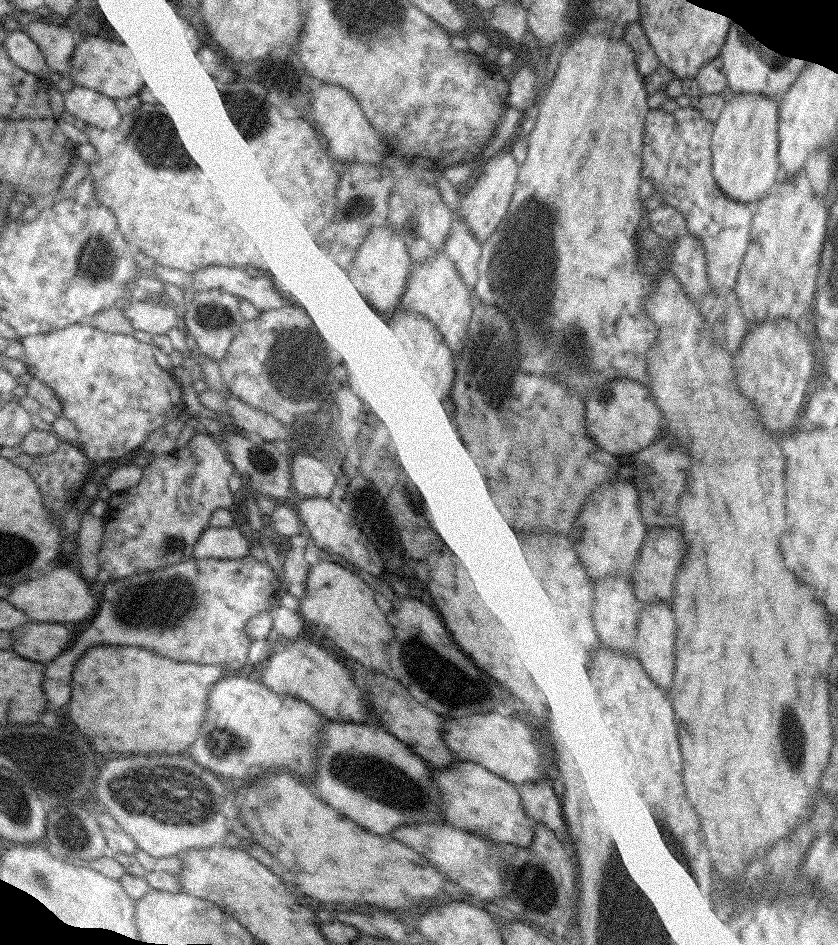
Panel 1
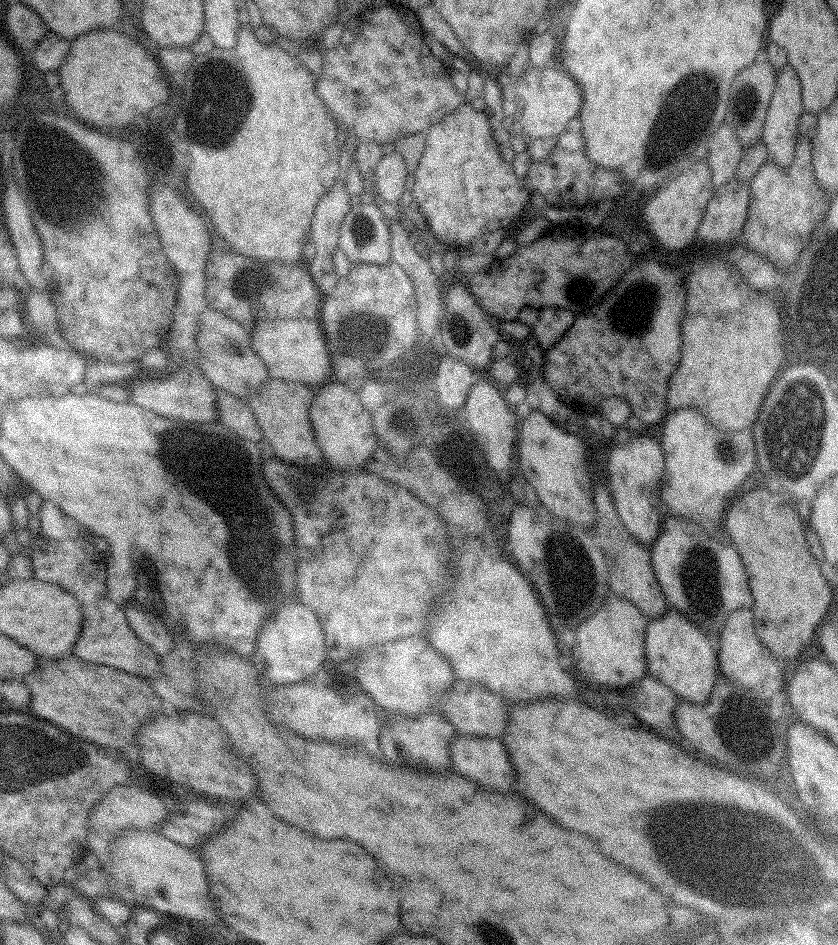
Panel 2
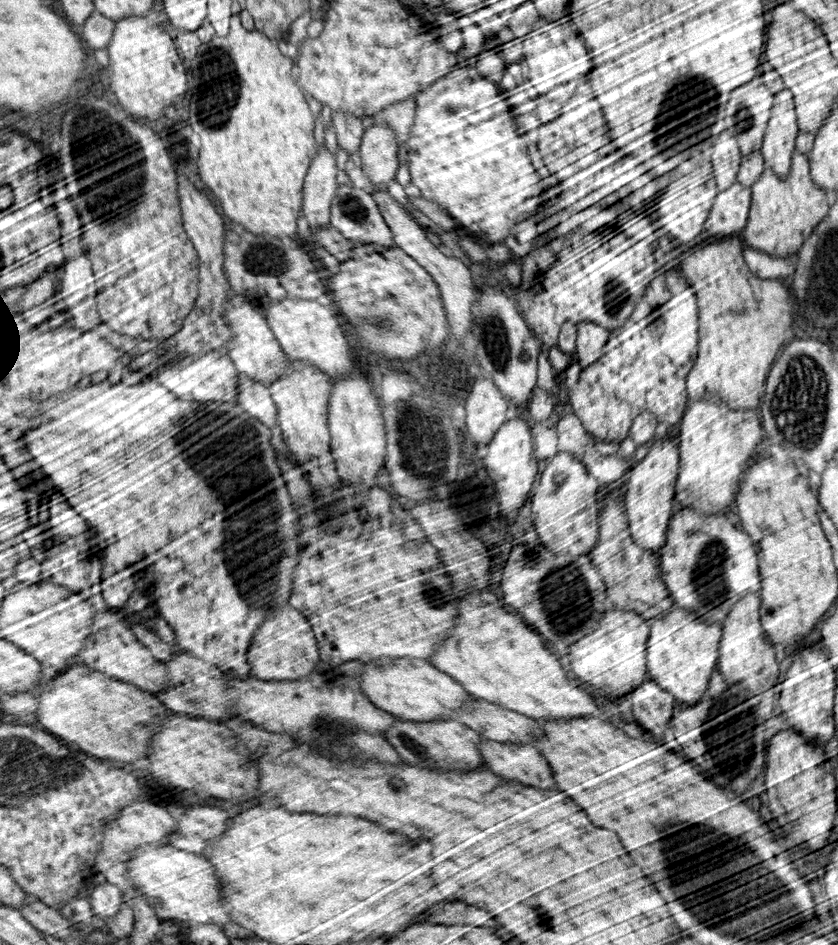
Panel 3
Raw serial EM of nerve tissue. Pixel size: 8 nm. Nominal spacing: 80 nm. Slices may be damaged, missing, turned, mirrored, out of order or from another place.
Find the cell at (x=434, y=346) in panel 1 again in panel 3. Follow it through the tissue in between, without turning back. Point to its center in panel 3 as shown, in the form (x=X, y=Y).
(x=359, y=442)

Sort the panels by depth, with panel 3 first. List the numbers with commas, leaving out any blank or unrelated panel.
3, 2, 1

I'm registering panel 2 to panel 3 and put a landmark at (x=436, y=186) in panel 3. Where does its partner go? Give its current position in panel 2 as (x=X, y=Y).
(x=434, y=203)

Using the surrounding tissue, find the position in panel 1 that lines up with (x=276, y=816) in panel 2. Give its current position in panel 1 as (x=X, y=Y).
(x=785, y=471)

